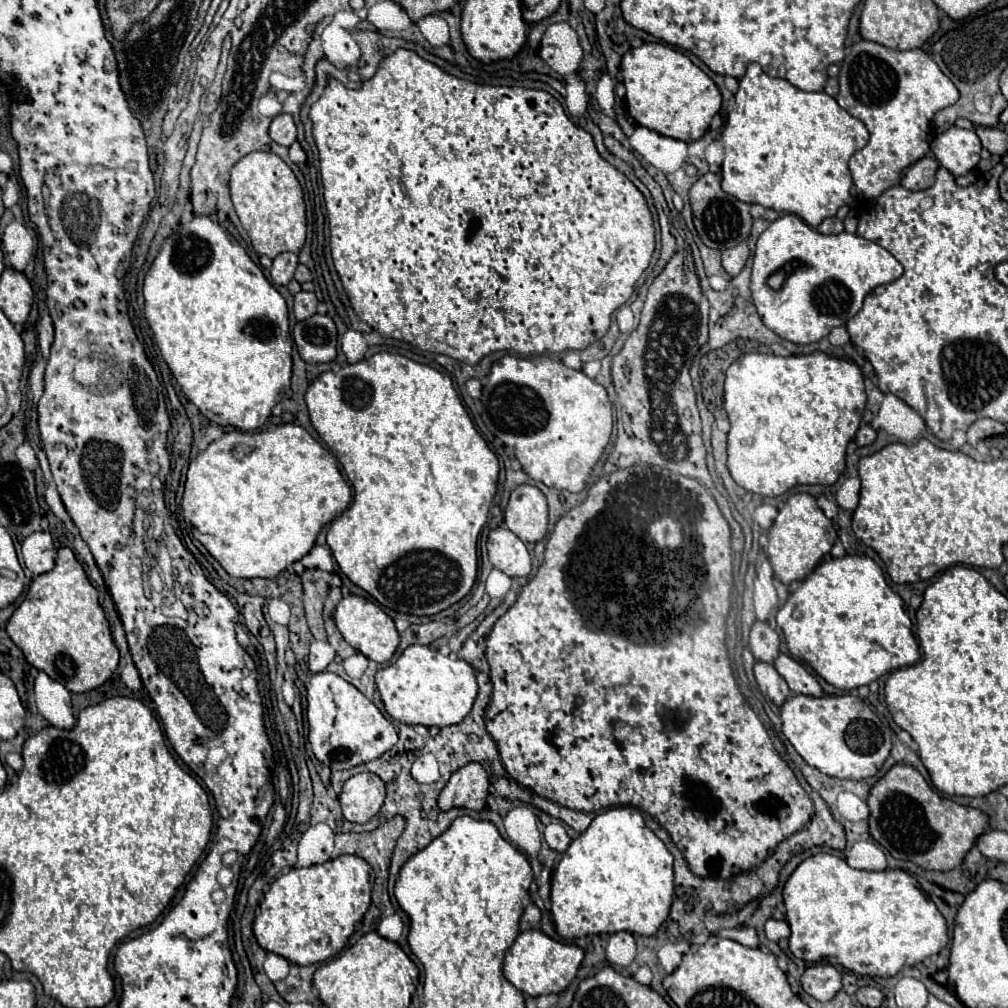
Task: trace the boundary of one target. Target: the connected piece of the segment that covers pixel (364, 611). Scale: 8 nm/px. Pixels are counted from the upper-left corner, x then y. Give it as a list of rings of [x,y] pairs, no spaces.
[[[364,596],[342,598],[336,606],[334,622],[336,622],[340,634],[344,636],[344,640],[374,662],[388,662],[398,648],[400,634],[394,626],[394,620],[380,606],[376,606],[372,600],[368,600]]]

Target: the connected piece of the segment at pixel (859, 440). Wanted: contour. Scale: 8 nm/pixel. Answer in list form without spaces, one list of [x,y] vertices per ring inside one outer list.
[[[862,426],[858,432],[856,432],[856,436],[854,436],[854,442],[858,444],[858,446],[868,446],[868,444],[872,444],[876,440],[876,430],[872,428],[872,426]]]

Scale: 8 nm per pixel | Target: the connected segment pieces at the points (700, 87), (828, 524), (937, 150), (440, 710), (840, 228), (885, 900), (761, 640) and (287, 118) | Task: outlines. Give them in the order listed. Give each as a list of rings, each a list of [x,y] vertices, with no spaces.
[[[648,42],[628,50],[620,64],[626,86],[626,104],[630,116],[646,128],[664,136],[692,142],[710,126],[722,106],[722,96],[714,80],[702,72],[688,56],[662,42]]]
[[[810,494],[790,496],[784,508],[780,508],[772,528],[768,530],[766,556],[774,568],[774,576],[784,584],[790,584],[794,580],[804,580],[820,564],[820,560],[832,550],[837,538],[835,523],[824,516],[814,496]]]
[[[952,126],[950,130],[936,136],[930,144],[930,150],[938,164],[952,172],[954,176],[968,174],[980,162],[982,144],[974,132],[974,128],[964,130]]]
[[[412,644],[408,646],[394,664],[378,670],[375,684],[386,712],[404,724],[422,726],[452,726],[460,724],[472,710],[478,694],[474,670],[468,662],[456,656],[444,656],[430,646]]]
[[[826,218],[818,228],[816,228],[820,234],[840,234],[844,232],[844,224],[838,220],[838,218]]]
[[[816,854],[806,858],[788,878],[784,886],[786,922],[790,924],[790,950],[796,958],[806,962],[836,962],[846,970],[862,976],[892,978],[904,966],[914,966],[948,944],[946,920],[936,904],[916,886],[916,880],[902,870],[866,872],[846,864],[846,860],[832,854]]]
[[[756,622],[750,632],[750,650],[758,662],[774,664],[780,654],[778,634],[764,622]]]
[[[278,114],[272,120],[272,124],[268,128],[268,134],[276,144],[290,146],[296,140],[296,126],[294,126],[292,116],[290,114]]]

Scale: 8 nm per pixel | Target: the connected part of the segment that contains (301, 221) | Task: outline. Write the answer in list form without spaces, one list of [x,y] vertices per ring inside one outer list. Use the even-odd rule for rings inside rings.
[[[252,152],[232,168],[230,196],[236,214],[248,232],[252,246],[258,254],[276,258],[280,252],[298,254],[306,240],[306,212],[302,188],[294,172],[282,158],[270,152]]]

